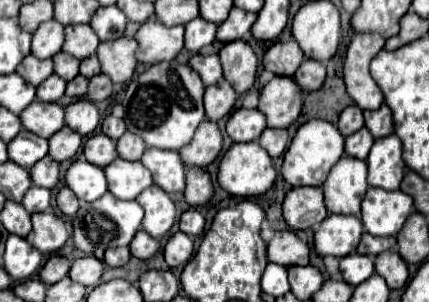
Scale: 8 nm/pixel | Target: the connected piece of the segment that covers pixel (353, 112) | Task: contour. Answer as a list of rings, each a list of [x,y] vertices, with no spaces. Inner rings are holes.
[[[356,104],[344,108],[344,112],[340,114],[340,120],[338,120],[338,128],[340,128],[342,136],[350,136],[350,134],[358,132],[362,126],[364,126],[362,110]]]

